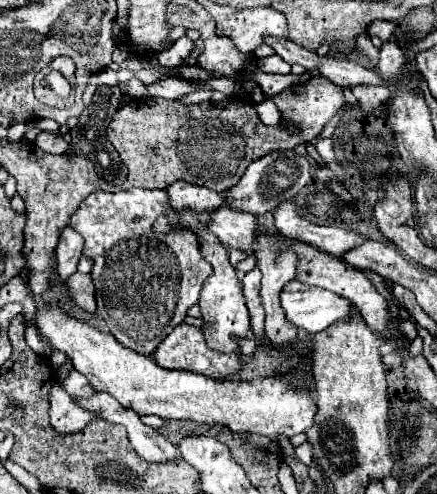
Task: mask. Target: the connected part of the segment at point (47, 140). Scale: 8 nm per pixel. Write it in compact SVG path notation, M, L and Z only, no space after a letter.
M42 131L42 133L34 139L34 143L36 143L40 149L48 151L48 153L66 153L68 147L70 147L70 145L62 139L60 133L46 133L46 131Z

